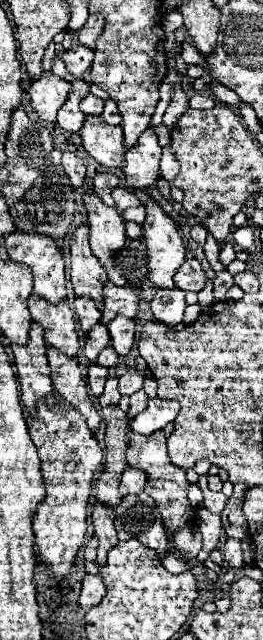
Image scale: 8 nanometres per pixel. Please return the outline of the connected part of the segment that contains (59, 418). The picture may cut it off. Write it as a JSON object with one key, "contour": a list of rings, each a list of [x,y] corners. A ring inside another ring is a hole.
{"contour":[[[57,394],[39,400],[29,434],[37,446],[47,488],[47,496],[37,506],[37,514],[33,518],[33,534],[41,562],[53,572],[57,580],[61,580],[69,576],[75,556],[83,546],[91,484],[93,476],[103,468],[103,450],[97,444],[97,438],[87,430],[85,418],[75,412],[73,406],[67,406],[67,402],[63,402]]]}

